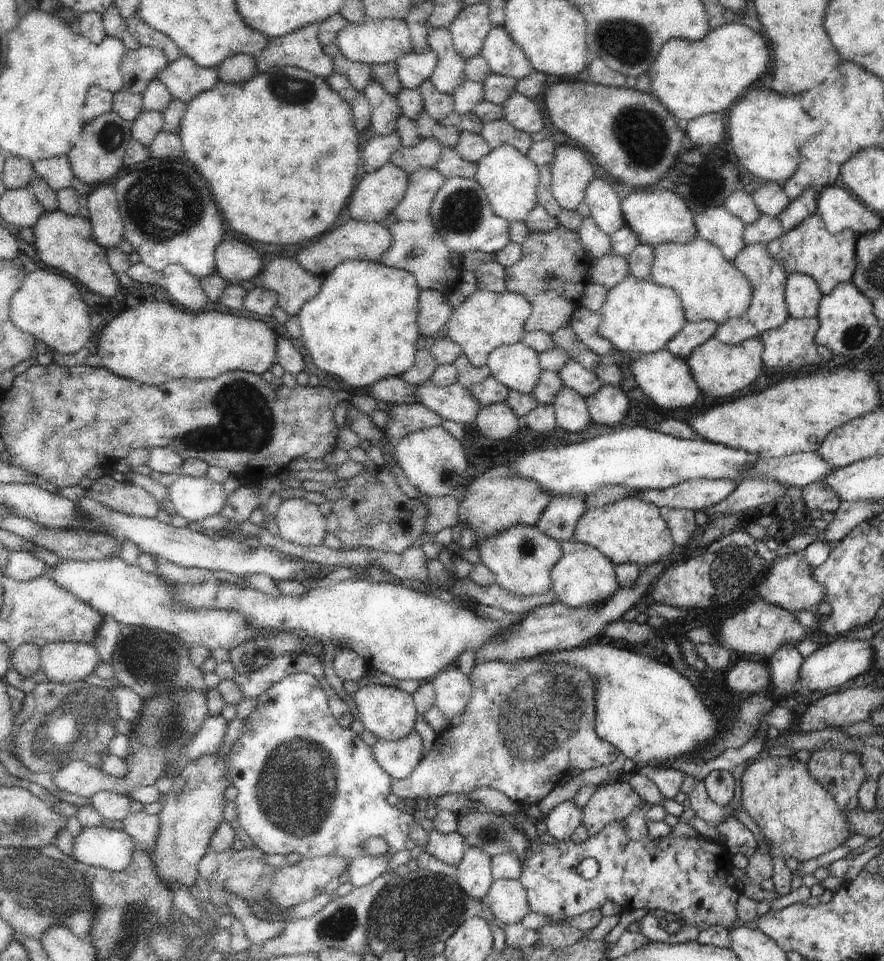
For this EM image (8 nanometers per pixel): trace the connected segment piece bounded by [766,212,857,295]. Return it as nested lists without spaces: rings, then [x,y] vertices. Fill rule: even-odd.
[[[816,212],[766,245],[771,255],[786,268],[788,274],[804,273],[813,277],[825,295],[830,294],[840,283],[851,282],[856,268],[856,239],[857,234],[852,229],[832,233],[824,224],[823,217]]]

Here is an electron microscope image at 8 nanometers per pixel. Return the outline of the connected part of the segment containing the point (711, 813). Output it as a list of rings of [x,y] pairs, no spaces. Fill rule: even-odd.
[[[697,780],[692,791],[688,793],[688,801],[695,816],[702,818],[708,824],[717,826],[726,817],[734,817],[728,806],[720,806],[707,795],[707,789],[703,781]]]

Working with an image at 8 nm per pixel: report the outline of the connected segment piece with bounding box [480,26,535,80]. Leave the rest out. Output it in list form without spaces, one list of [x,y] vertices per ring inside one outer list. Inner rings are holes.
[[[503,26],[492,27],[480,51],[491,67],[491,72],[514,77],[526,78],[535,70],[527,53],[512,40]]]

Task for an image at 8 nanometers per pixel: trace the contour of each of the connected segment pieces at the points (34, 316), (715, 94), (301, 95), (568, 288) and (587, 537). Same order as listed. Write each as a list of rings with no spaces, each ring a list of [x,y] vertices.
[[[36,269],[27,276],[24,286],[12,299],[11,316],[24,332],[47,344],[54,353],[74,354],[92,338],[90,310],[82,300],[80,290],[72,280],[50,270]]]
[[[739,21],[712,29],[702,40],[668,40],[668,44],[660,50],[660,56],[647,70],[650,90],[683,123],[708,113],[728,112],[734,103],[740,101],[742,94],[760,80],[770,64],[770,52],[764,38],[758,32],[750,30],[750,27],[742,26]]]
[[[272,67],[270,70],[259,73],[246,82],[227,83],[219,81],[214,88],[201,92],[187,104],[183,120],[179,124],[178,136],[183,146],[183,158],[194,168],[199,169],[200,176],[211,184],[212,196],[216,198],[216,204],[220,212],[224,214],[224,220],[228,220],[228,228],[236,232],[236,237],[244,236],[252,242],[266,242],[266,244],[302,244],[314,241],[320,234],[331,231],[334,222],[342,208],[349,202],[350,194],[355,190],[356,176],[358,176],[358,138],[361,134],[356,132],[352,124],[350,105],[331,88],[331,85],[323,77],[315,73],[305,71],[298,67]]]
[[[560,226],[546,232],[530,232],[521,244],[524,256],[505,269],[506,291],[520,293],[531,301],[532,312],[526,322],[527,331],[551,334],[568,327],[574,311],[581,306],[580,299],[588,282],[586,250],[578,241],[578,233]]]
[[[626,497],[601,507],[589,508],[576,523],[573,540],[599,549],[614,564],[633,562],[645,567],[660,562],[679,553],[679,548],[659,509],[658,505],[638,497]]]

